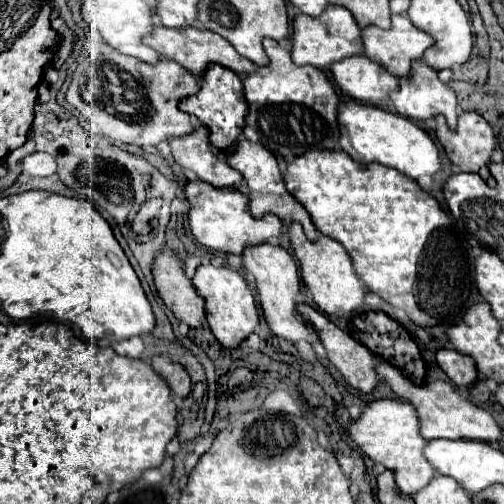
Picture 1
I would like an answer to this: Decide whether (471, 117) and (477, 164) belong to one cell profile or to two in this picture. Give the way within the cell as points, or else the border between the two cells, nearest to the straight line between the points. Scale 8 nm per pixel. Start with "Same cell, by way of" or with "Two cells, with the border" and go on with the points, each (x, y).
Same cell, by way of (467, 154)

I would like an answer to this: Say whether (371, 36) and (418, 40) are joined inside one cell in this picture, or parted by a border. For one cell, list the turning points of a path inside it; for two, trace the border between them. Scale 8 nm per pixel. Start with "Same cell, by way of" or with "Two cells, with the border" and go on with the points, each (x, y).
Same cell, by way of (392, 43)

